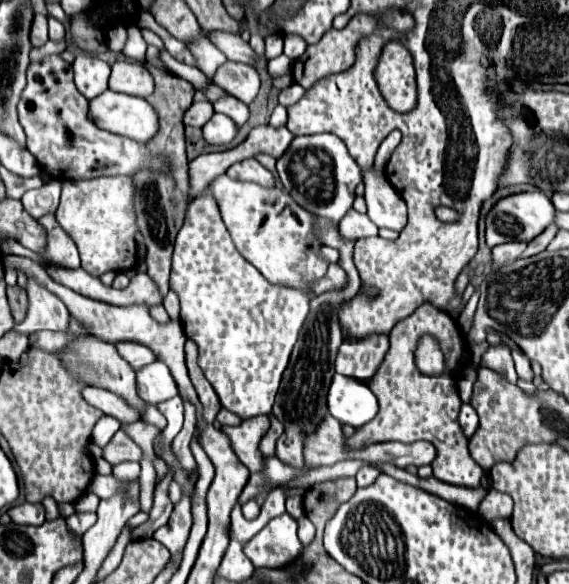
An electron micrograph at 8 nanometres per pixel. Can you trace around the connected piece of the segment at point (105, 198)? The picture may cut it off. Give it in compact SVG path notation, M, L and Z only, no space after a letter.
M130 177L62 181L62 197L56 209L56 221L76 243L82 259L82 269L92 277L100 277L106 271L130 271L138 265L134 191L136 185Z

